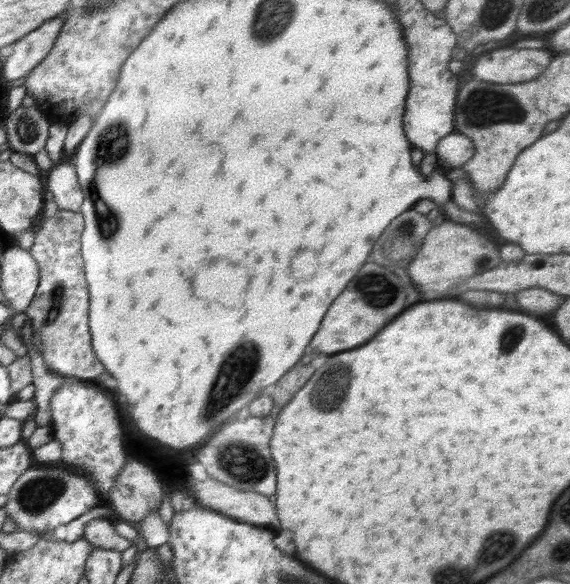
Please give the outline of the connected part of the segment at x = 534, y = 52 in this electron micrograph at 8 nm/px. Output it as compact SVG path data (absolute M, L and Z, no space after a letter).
M495 49L479 57L471 75L479 82L514 84L531 80L547 69L554 55L547 49Z

